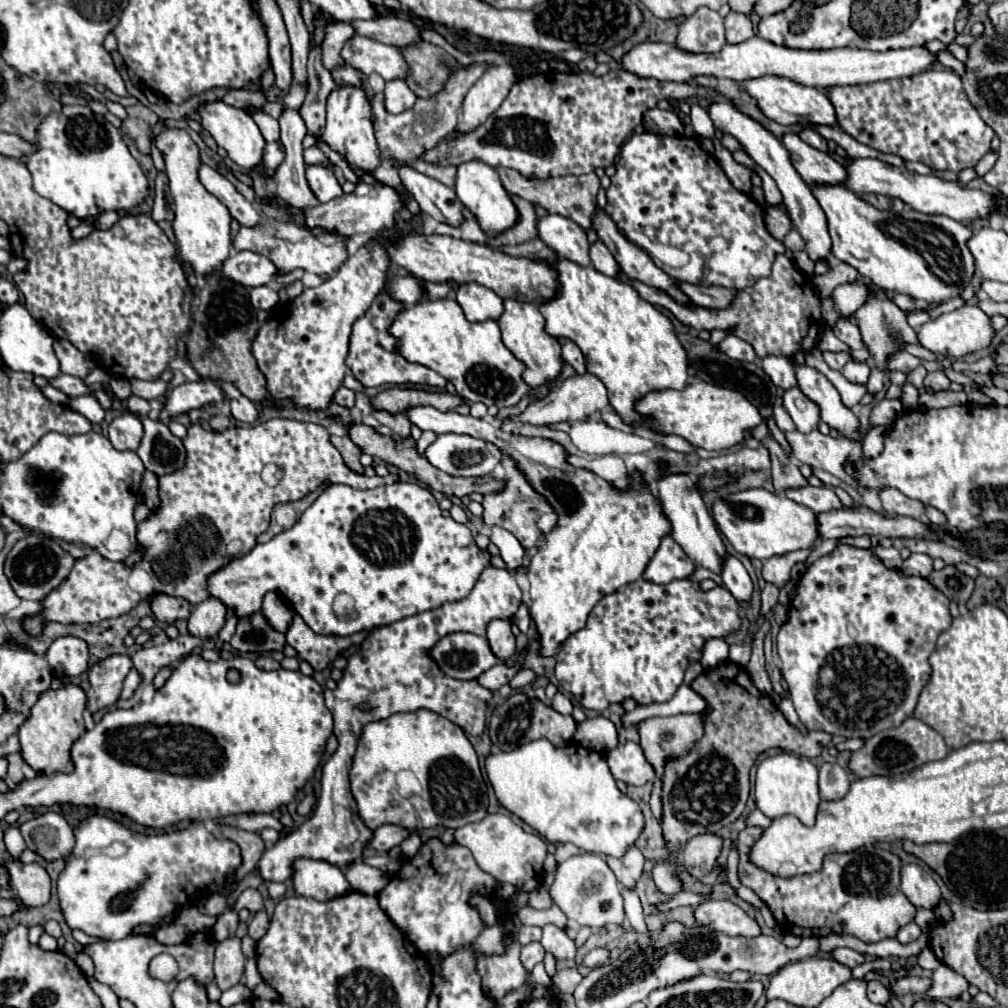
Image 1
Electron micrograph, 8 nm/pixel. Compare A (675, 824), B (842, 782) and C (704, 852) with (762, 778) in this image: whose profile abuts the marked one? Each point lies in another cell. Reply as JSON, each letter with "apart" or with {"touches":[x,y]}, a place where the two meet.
{"A":{"touches":[797,754]},"B":{"touches":[818,782]},"C":"apart"}

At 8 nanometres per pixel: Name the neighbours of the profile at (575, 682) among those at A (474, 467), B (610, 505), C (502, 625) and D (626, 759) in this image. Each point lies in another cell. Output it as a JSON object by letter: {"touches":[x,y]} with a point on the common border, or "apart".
{"A":"apart","B":{"touches":[591,611]},"C":"apart","D":"apart"}

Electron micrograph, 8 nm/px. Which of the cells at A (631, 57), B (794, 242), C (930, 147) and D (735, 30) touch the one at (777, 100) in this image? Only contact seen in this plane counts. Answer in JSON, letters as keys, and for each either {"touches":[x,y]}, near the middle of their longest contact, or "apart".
{"A":{"touches":[779,76]},"B":"apart","C":{"touches":[833,108]},"D":"apart"}

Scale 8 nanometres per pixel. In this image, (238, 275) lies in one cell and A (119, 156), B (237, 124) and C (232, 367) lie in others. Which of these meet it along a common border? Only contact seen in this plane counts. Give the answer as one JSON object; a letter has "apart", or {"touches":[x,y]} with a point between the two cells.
{"A":"apart","B":"apart","C":{"touches":[233,280]}}

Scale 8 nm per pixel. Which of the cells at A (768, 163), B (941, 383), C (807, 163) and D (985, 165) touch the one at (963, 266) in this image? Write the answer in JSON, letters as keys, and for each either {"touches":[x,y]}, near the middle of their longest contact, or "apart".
{"A":{"touches":[825,218]},"B":"apart","C":{"touches":[826,183]},"D":"apart"}

